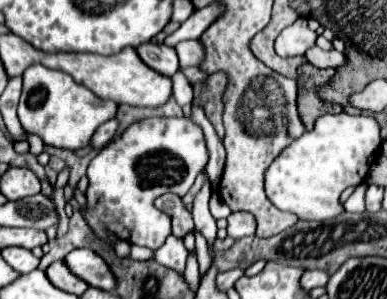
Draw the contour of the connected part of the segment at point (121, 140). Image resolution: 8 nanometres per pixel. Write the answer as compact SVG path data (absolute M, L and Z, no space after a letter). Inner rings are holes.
M147 118L135 122L91 160L87 168L87 204L81 214L93 234L111 248L109 236L157 250L171 234L171 220L153 206L155 198L165 192L185 196L195 178L205 172L207 160L203 130L191 118Z

